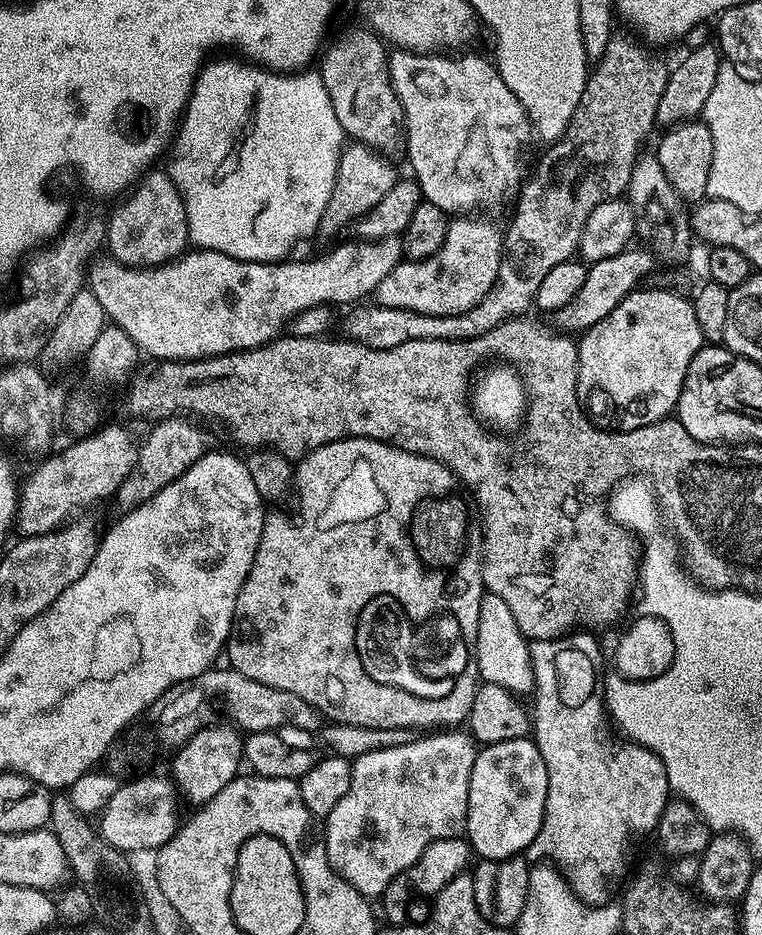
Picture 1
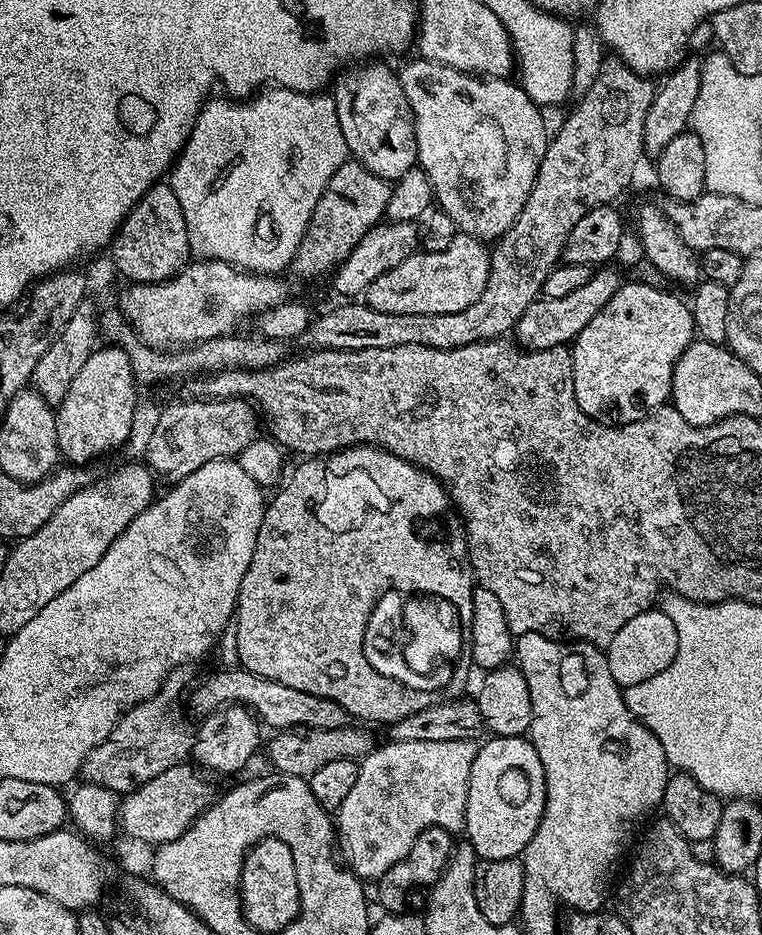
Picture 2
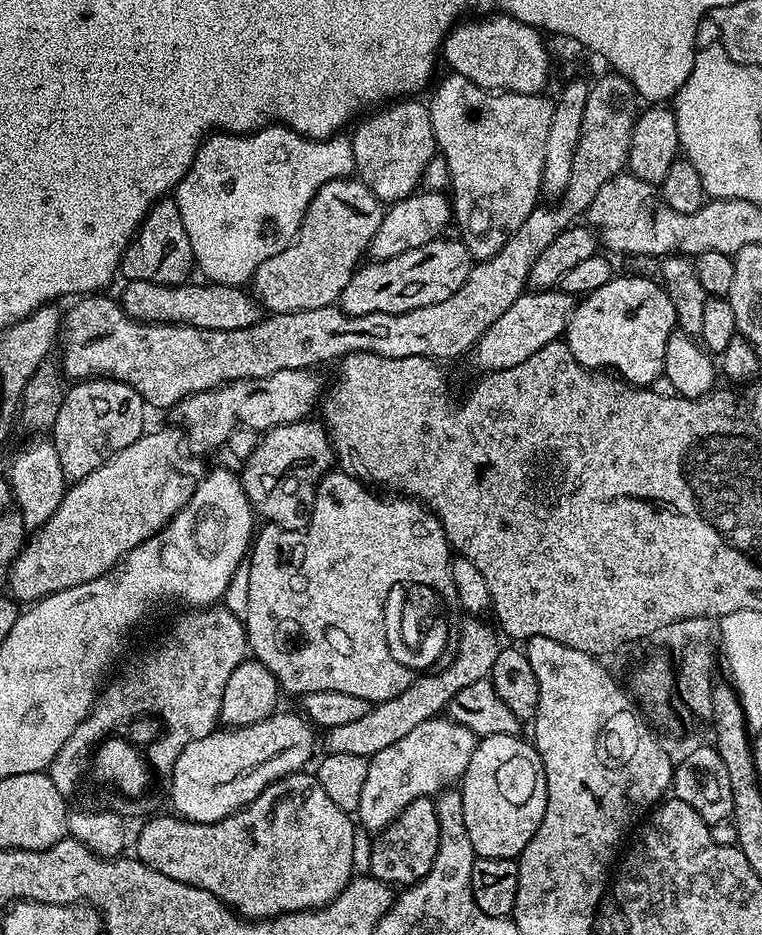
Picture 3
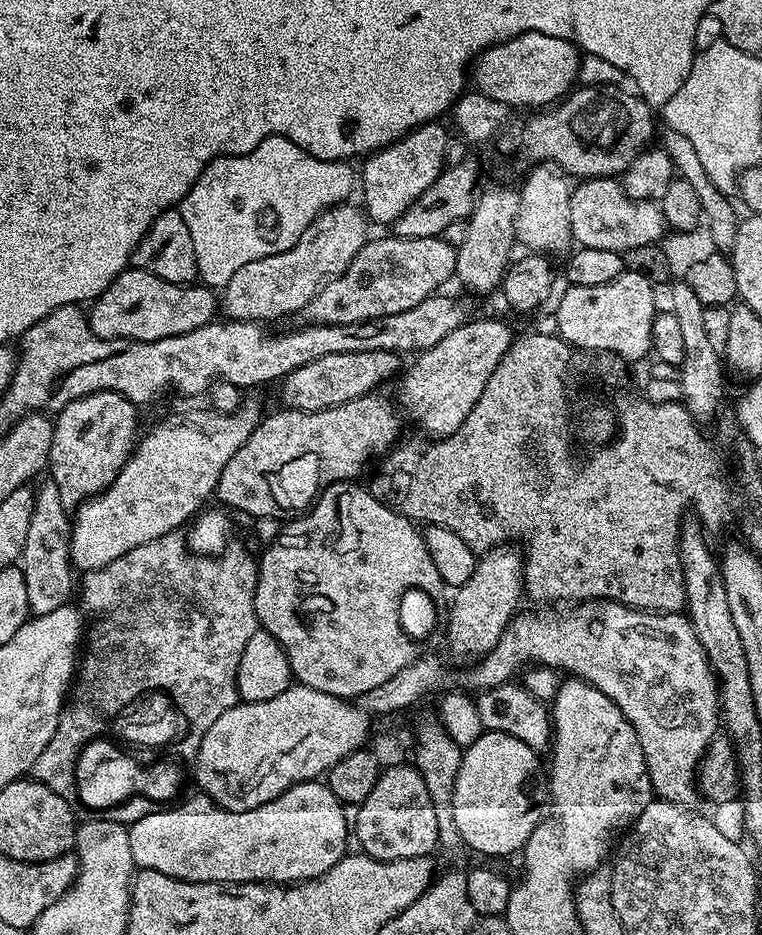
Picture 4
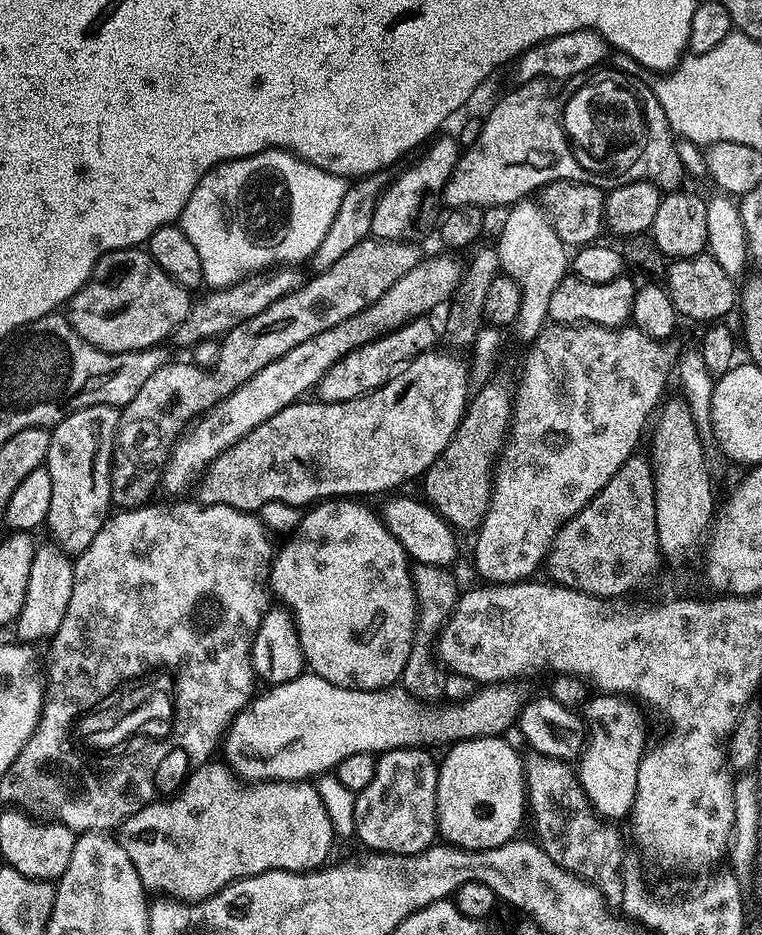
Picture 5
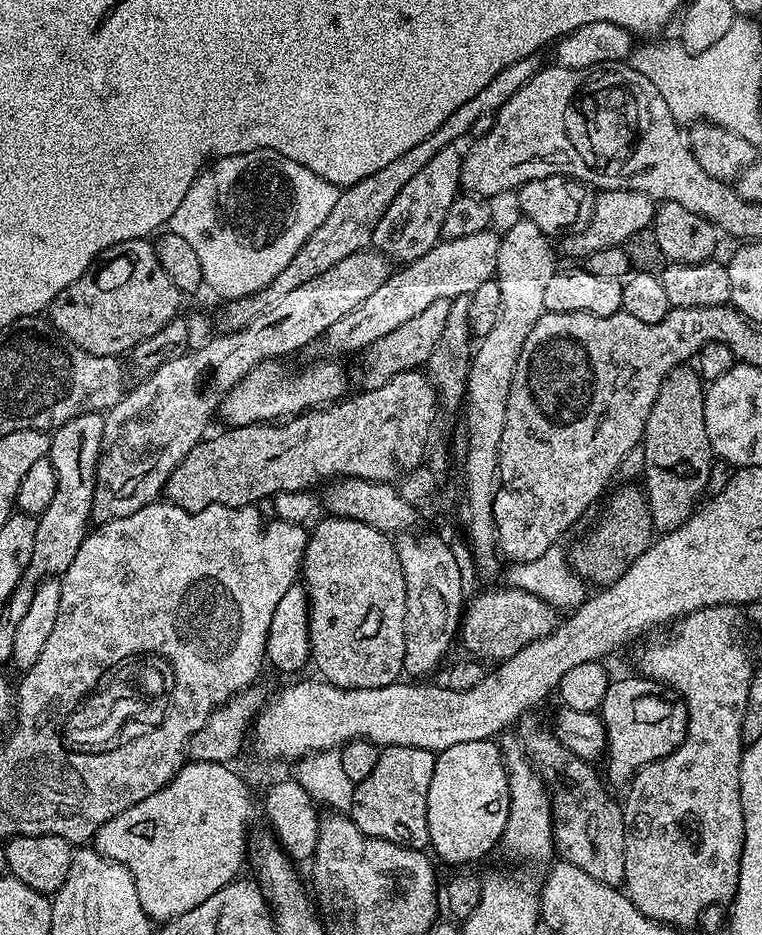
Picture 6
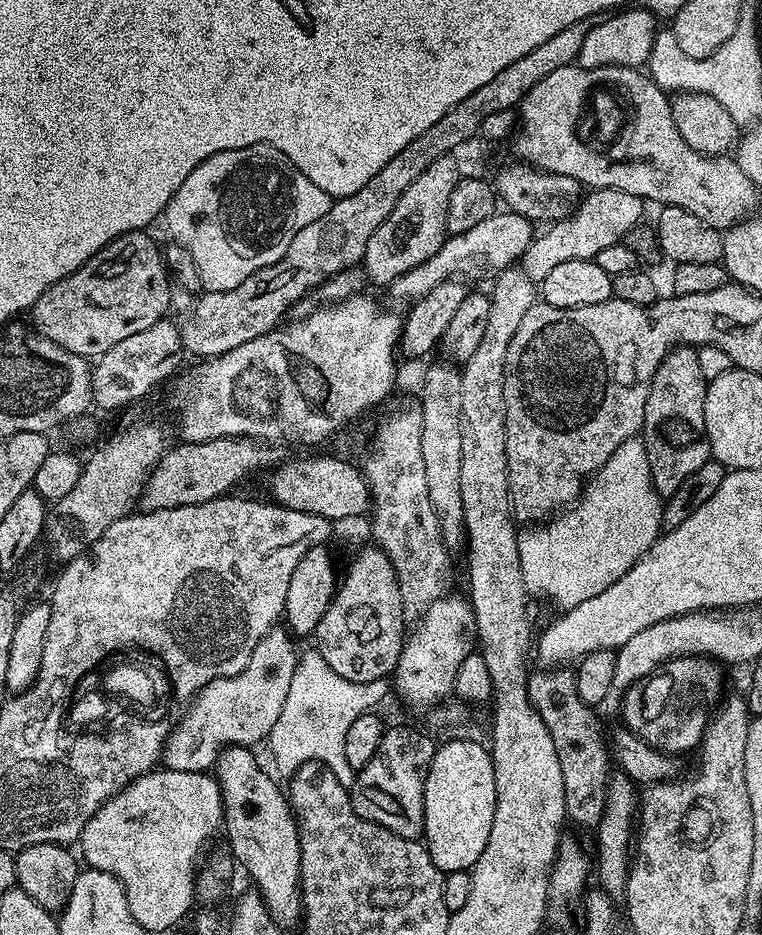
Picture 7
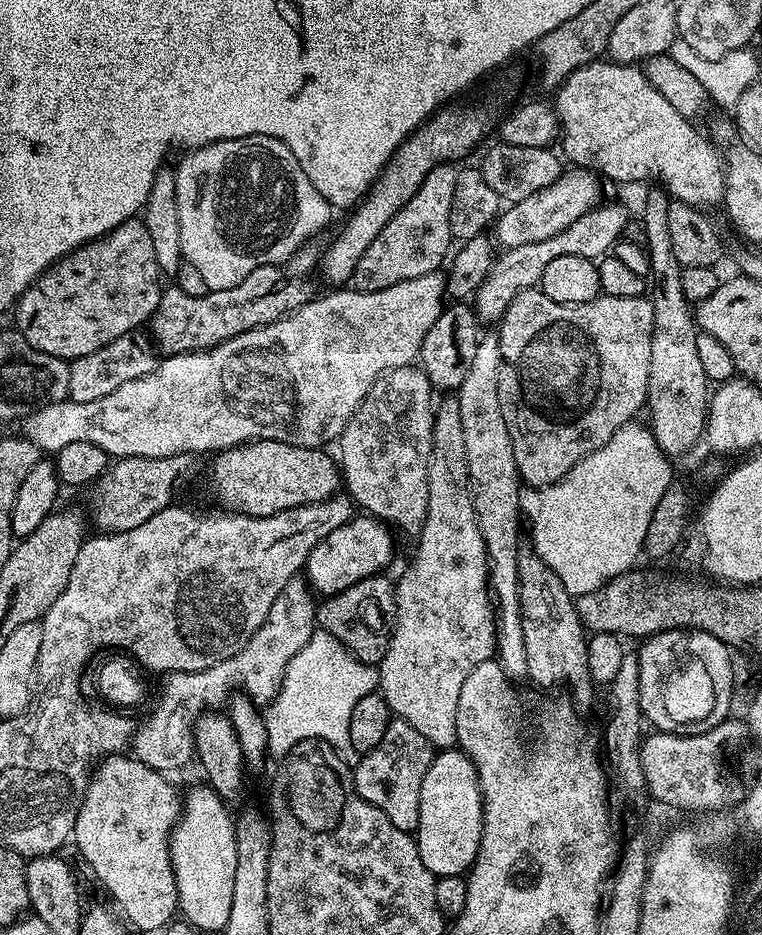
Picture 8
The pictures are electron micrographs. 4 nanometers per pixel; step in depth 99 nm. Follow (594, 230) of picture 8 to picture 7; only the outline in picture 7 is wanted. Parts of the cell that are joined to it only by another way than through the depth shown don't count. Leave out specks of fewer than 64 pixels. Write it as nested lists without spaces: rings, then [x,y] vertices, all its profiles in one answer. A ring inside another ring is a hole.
[[[598,188],[589,191],[572,211],[571,216],[547,225],[541,231],[544,232],[541,236],[539,233],[533,238],[518,261],[519,267],[524,269],[525,274],[533,282],[539,282],[561,262],[595,260],[598,253],[606,246],[621,243],[624,236],[630,234],[630,230],[634,230],[634,226],[645,219],[644,208],[646,208],[645,201],[634,194],[626,194],[626,190]]]

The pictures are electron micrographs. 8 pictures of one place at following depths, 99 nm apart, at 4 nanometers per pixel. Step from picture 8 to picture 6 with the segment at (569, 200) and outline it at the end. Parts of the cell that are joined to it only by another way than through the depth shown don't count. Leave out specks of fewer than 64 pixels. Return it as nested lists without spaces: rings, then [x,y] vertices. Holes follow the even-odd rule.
[[[489,230],[470,234],[467,238],[441,239],[440,243],[422,254],[422,258],[397,267],[388,275],[386,282],[382,282],[382,286],[378,286],[378,290],[374,290],[374,294],[370,294],[362,306],[358,306],[358,310],[350,310],[350,314],[338,318],[334,326],[324,331],[322,344],[332,352],[363,353],[364,349],[378,342],[378,338],[386,338],[390,330],[402,326],[402,322],[426,310],[426,306],[439,300],[451,301],[456,296],[466,296],[478,290],[482,282],[496,275],[500,236],[494,232]]]

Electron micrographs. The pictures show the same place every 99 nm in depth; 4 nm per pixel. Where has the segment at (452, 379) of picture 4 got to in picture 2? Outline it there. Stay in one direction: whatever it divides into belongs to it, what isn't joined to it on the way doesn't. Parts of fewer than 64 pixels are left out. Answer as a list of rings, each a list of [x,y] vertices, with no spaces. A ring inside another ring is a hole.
[[[600,266],[593,271],[590,282],[581,286],[571,294],[565,294],[562,298],[550,298],[544,296],[537,298],[530,306],[526,306],[526,314],[518,318],[514,329],[514,340],[517,345],[528,350],[546,350],[571,345],[572,341],[582,330],[586,330],[586,322],[614,298],[614,294],[620,288],[622,277],[612,269],[612,266]]]

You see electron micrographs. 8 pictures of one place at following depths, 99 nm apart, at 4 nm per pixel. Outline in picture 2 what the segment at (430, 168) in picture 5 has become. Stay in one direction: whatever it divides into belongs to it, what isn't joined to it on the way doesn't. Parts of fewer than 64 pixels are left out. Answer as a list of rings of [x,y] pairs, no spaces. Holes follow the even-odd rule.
[[[360,62],[355,66],[348,66],[337,75],[334,81],[334,99],[336,102],[336,109],[338,110],[338,122],[342,126],[342,138],[346,138],[346,146],[348,147],[349,157],[357,160],[362,166],[366,166],[366,170],[370,170],[370,174],[378,174],[378,178],[395,182],[402,178],[404,174],[411,168],[417,167],[418,161],[416,158],[416,123],[412,120],[412,111],[410,110],[410,102],[404,97],[402,90],[402,82],[399,75],[395,71],[384,65],[384,62]]]

